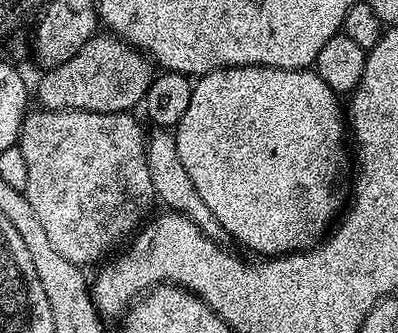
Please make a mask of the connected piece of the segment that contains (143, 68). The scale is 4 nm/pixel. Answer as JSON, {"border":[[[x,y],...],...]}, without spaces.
{"border":[[[97,35],[87,41],[74,55],[58,67],[41,72],[40,82],[34,85],[34,97],[46,109],[81,109],[95,113],[127,113],[135,110],[143,102],[146,91],[154,76],[154,65],[139,49],[128,44],[122,37],[115,35]]]}

